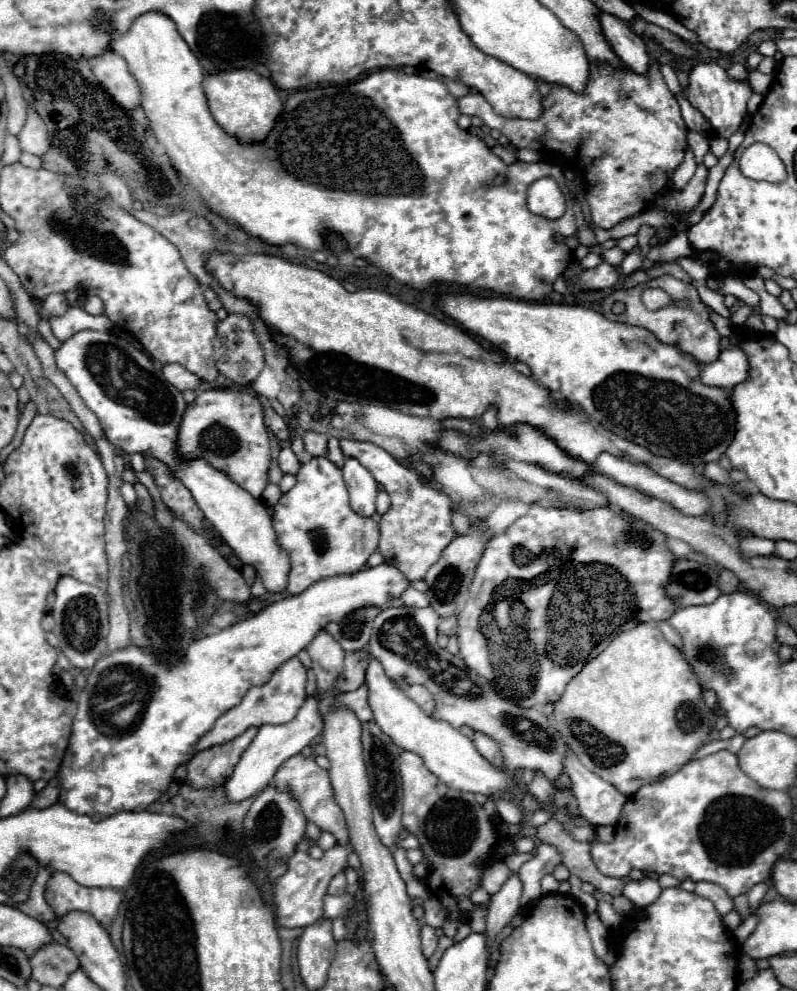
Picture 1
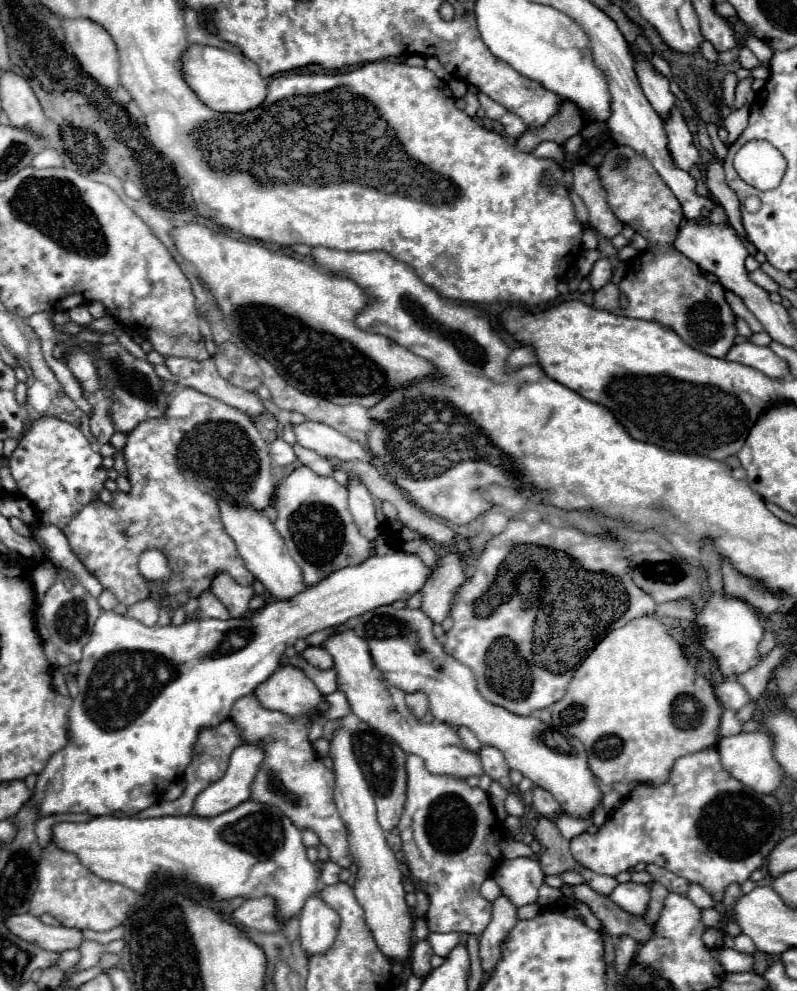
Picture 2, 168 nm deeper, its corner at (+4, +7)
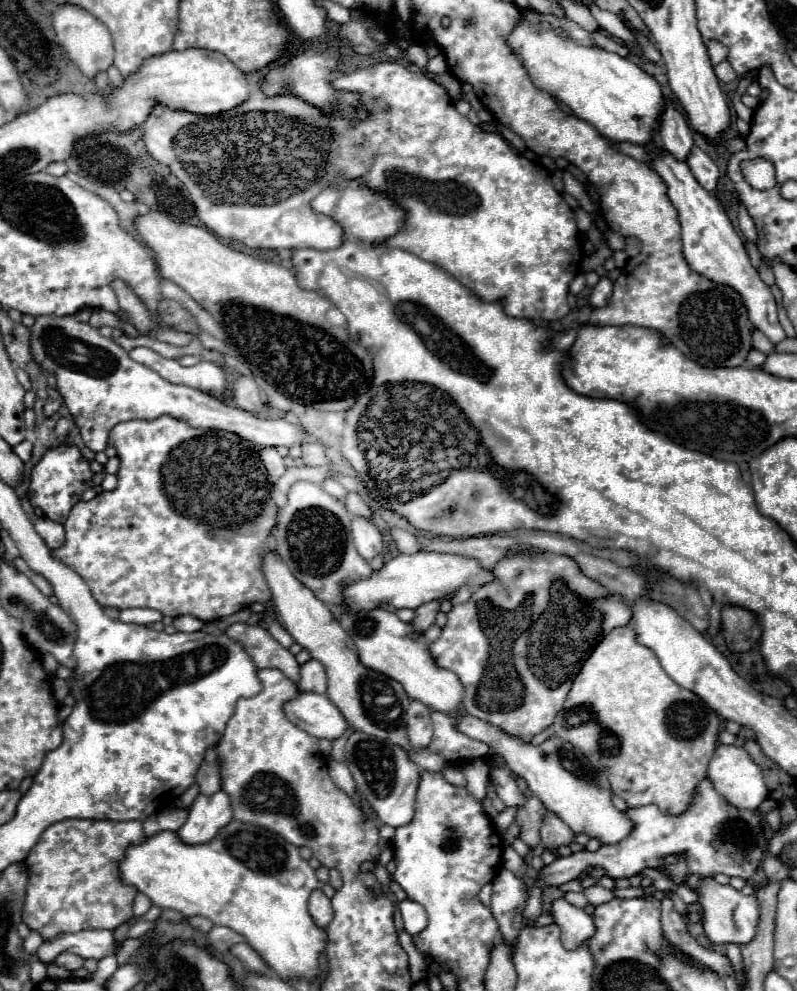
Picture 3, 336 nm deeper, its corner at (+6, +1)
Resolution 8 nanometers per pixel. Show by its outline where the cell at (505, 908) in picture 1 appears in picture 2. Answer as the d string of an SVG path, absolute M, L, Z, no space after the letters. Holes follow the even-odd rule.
M499 896L493 902L493 920L479 938L479 956L485 974L491 974L495 970L495 964L499 962L501 956L501 946L515 924L517 924L517 908L509 902L509 898Z

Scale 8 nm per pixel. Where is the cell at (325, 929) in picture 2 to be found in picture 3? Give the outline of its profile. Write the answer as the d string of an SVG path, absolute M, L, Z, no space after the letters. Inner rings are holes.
M313 890L311 898L309 898L309 914L311 914L313 922L315 922L319 928L327 928L329 922L333 920L331 900L329 900L321 890Z

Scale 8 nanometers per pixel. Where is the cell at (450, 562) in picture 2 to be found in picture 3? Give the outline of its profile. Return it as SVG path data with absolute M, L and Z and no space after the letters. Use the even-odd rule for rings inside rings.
M431 600L427 604L421 604L415 612L415 620L413 620L413 626L417 632L425 632L429 626L435 624L435 616L439 612L439 606L441 606L441 600Z

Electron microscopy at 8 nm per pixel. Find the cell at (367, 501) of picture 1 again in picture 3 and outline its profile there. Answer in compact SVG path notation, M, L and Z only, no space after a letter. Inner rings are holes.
M355 516L353 518L353 524L351 524L351 530L353 530L353 538L355 538L357 552L365 560L371 560L373 556L377 556L381 552L381 548L383 548L381 532L377 530L377 526L369 518Z

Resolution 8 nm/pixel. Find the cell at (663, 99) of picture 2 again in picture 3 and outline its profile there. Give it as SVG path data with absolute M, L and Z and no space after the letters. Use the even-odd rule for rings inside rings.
M667 96L663 98L663 102L665 102L665 108L659 114L659 124L657 124L657 136L661 138L661 146L669 150L673 156L687 160L689 150L693 146L691 128L683 118L683 114L675 110L675 106Z

